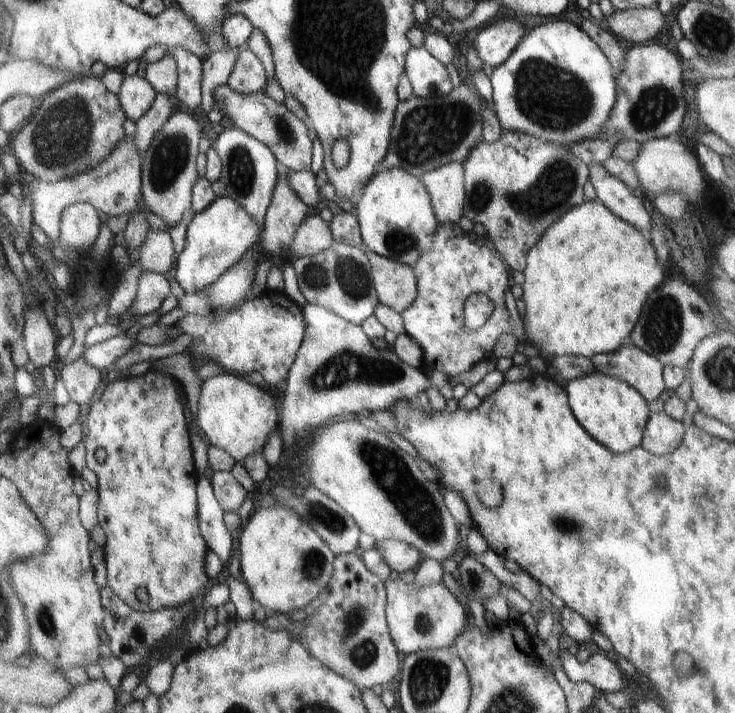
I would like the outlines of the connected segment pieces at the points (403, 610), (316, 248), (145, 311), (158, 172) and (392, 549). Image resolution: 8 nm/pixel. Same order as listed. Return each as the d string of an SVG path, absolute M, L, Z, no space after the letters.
M389 579L388 589L388 617L389 628L393 642L399 652L405 656L417 653L417 650L455 648L457 637L461 636L472 623L469 612L461 606L461 602L444 583L418 586L415 583L403 582L401 579Z
M309 216L299 227L290 248L290 259L312 257L325 252L334 243L331 228L323 218Z
M144 271L139 277L135 300L129 314L147 316L157 314L163 302L171 296L171 284L164 275L155 271Z
M177 107L143 154L144 202L151 212L159 215L171 226L179 224L185 212L192 208L193 187L199 180L199 172L197 172L199 140L206 136L203 126L199 123L201 122L193 118L191 111Z
M395 539L376 541L373 548L383 554L385 562L398 573L405 570L415 571L424 558L414 546Z

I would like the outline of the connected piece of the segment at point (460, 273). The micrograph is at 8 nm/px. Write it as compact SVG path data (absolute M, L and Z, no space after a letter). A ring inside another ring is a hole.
M459 223L440 225L432 248L413 268L418 280L418 297L402 312L406 332L422 346L426 369L441 371L449 377L469 372L491 355L493 344L501 334L511 333L503 297L511 285L511 272L490 246L475 244ZM473 292L482 292L493 301L493 314L477 332L469 332L463 318L465 302Z

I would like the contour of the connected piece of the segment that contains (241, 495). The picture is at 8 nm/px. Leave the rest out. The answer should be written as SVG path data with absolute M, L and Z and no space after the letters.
M211 472L209 475L214 488L215 496L225 512L239 510L247 500L247 490L235 480L231 472Z

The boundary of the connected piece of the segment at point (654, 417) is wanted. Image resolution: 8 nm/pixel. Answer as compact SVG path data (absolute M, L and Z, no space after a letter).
M663 411L649 413L639 447L660 457L673 452L681 444L683 433L681 422L671 420Z

